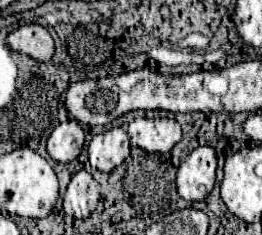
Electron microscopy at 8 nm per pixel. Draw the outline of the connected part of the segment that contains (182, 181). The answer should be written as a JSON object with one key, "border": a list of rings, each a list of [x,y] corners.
{"border":[[[196,147],[178,167],[176,189],[186,201],[202,201],[210,195],[216,181],[216,151]]]}

